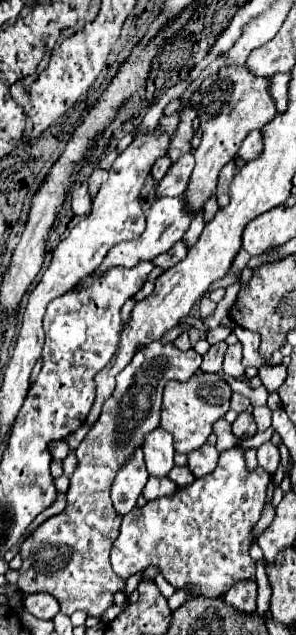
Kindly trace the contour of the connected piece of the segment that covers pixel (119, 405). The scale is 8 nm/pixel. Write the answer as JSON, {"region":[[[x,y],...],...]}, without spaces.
{"region":[[[159,341],[149,343],[141,351],[135,353],[133,361],[117,375],[117,387],[113,395],[105,401],[103,411],[97,419],[97,423],[91,427],[87,437],[81,441],[81,445],[75,449],[75,455],[79,459],[79,465],[75,473],[71,475],[71,483],[67,489],[67,507],[63,513],[49,517],[45,523],[41,523],[29,537],[23,537],[19,543],[21,549],[21,559],[23,565],[19,569],[19,589],[23,593],[39,593],[45,591],[53,595],[59,605],[61,613],[71,615],[75,611],[87,611],[87,615],[101,617],[101,613],[113,603],[113,595],[117,591],[125,589],[125,581],[117,577],[111,569],[109,563],[109,551],[113,541],[119,535],[119,525],[121,525],[121,515],[113,509],[109,487],[113,481],[113,475],[117,475],[117,467],[125,463],[129,457],[129,451],[141,447],[141,439],[145,433],[153,431],[153,427],[159,425],[159,409],[161,409],[161,395],[163,387],[167,381],[187,381],[195,375],[195,371],[201,365],[201,355],[195,349],[189,351],[179,351],[175,345],[161,345]]]}

